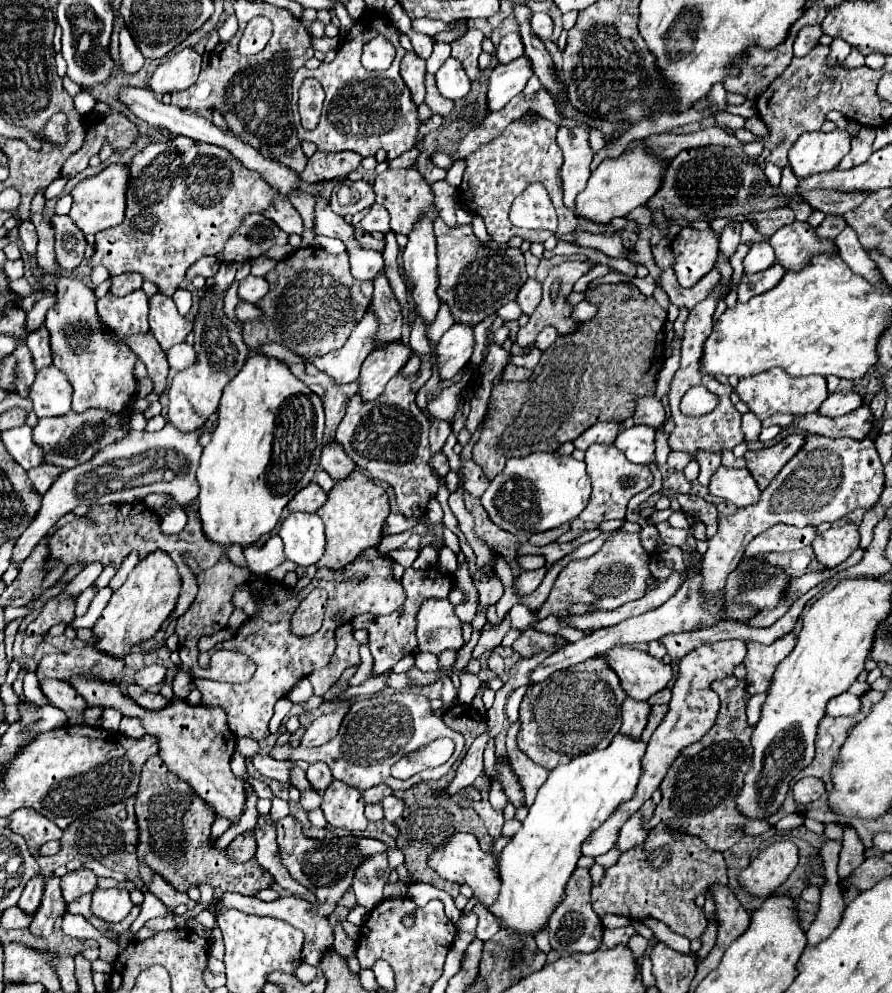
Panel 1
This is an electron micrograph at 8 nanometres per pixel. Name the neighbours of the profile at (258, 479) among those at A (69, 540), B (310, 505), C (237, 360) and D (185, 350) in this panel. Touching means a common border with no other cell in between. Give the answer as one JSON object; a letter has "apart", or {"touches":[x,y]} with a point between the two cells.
{"A":{"touches":[205,535]},"B":{"touches":[298,491]},"C":{"touches":[226,386]},"D":"apart"}

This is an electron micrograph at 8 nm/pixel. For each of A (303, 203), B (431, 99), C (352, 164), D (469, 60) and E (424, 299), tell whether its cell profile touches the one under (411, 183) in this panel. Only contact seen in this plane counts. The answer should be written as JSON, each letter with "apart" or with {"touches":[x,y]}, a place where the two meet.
{"A":"apart","B":"apart","C":"apart","D":"apart","E":{"touches":[418,218]}}

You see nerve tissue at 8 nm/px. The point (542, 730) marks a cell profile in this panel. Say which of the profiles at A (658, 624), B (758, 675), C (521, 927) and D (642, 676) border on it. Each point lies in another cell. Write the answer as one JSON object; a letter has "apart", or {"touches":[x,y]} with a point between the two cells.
{"A":{"touches":[563,670]},"B":"apart","C":{"touches":[586,754]},"D":{"touches":[614,673]}}

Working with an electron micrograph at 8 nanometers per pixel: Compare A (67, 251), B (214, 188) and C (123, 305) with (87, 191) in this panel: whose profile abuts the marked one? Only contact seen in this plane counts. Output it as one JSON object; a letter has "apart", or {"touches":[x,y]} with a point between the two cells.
{"A":{"touches":[76,225]},"B":{"touches":[125,204]},"C":"apart"}

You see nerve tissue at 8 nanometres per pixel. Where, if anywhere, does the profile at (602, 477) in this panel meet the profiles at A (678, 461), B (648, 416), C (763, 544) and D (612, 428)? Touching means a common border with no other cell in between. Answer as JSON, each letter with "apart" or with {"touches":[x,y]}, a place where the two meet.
{"A":"apart","B":"apart","C":"apart","D":{"touches":[598,443]}}

